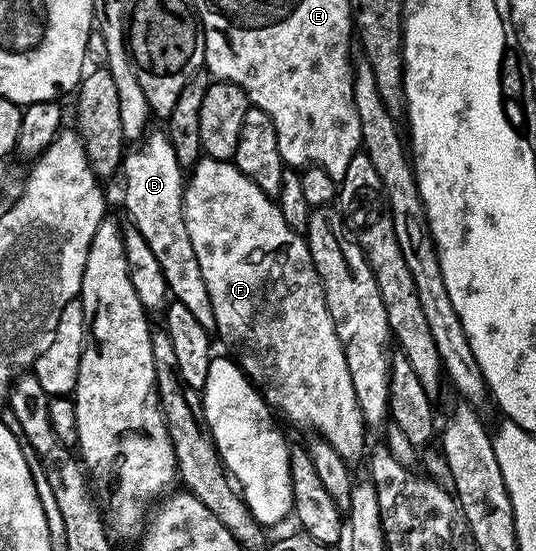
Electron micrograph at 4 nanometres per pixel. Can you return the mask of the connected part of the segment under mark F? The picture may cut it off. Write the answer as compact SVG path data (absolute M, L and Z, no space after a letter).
M202 155L188 173L185 182L183 218L187 226L187 238L191 238L191 246L195 250L195 258L199 262L199 270L203 270L203 282L207 282L207 294L211 294L211 310L215 314L215 322L217 323L216 335L221 335L222 342L230 348L228 351L241 365L241 369L249 377L249 381L264 396L274 413L280 414L282 417L285 415L291 423L298 424L301 428L314 428L317 431L314 433L331 446L335 446L337 453L346 462L354 462L353 460L359 459L361 451L363 451L362 456L366 451L365 432L367 433L367 425L361 419L359 402L355 398L355 386L351 386L351 370L347 370L343 346L339 342L339 334L335 334L335 322L331 322L331 314L327 310L321 279L309 253L308 239L302 233L291 230L291 226L287 226L276 199L263 194L263 190L259 190L259 186L255 186L255 182L251 182L251 178L247 178L247 174L240 172L230 161L216 160L207 155Z

